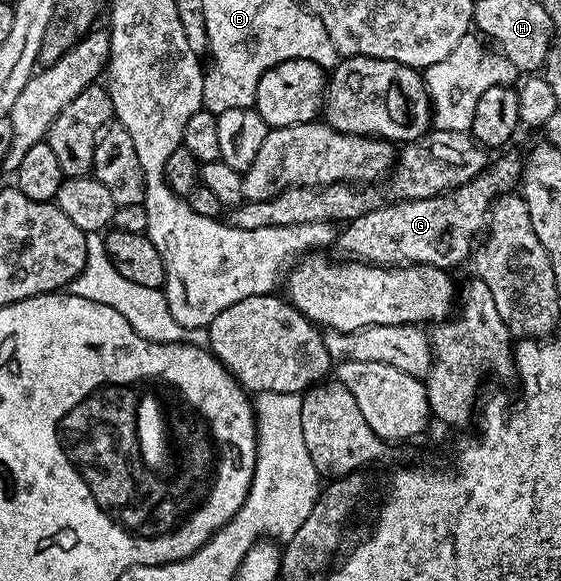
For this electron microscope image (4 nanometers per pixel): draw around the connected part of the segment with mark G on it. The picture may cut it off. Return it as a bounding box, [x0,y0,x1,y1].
[336,153,523,271]

